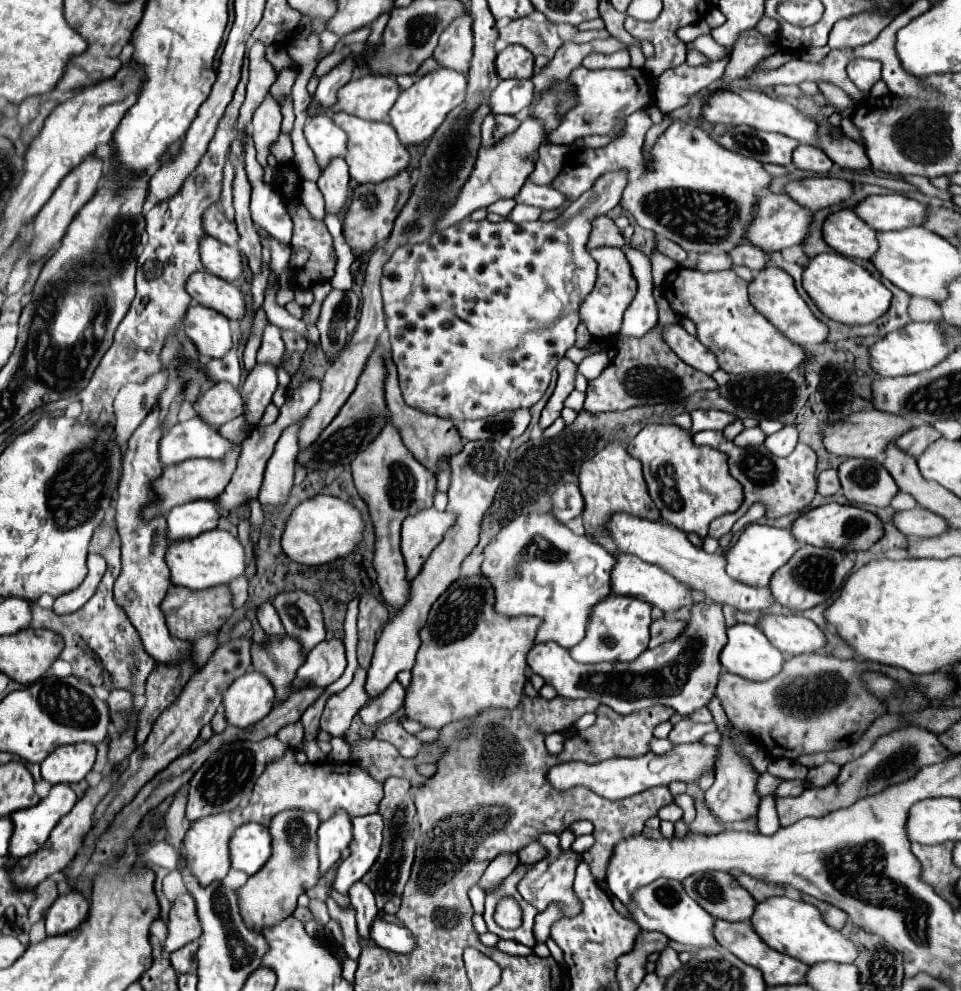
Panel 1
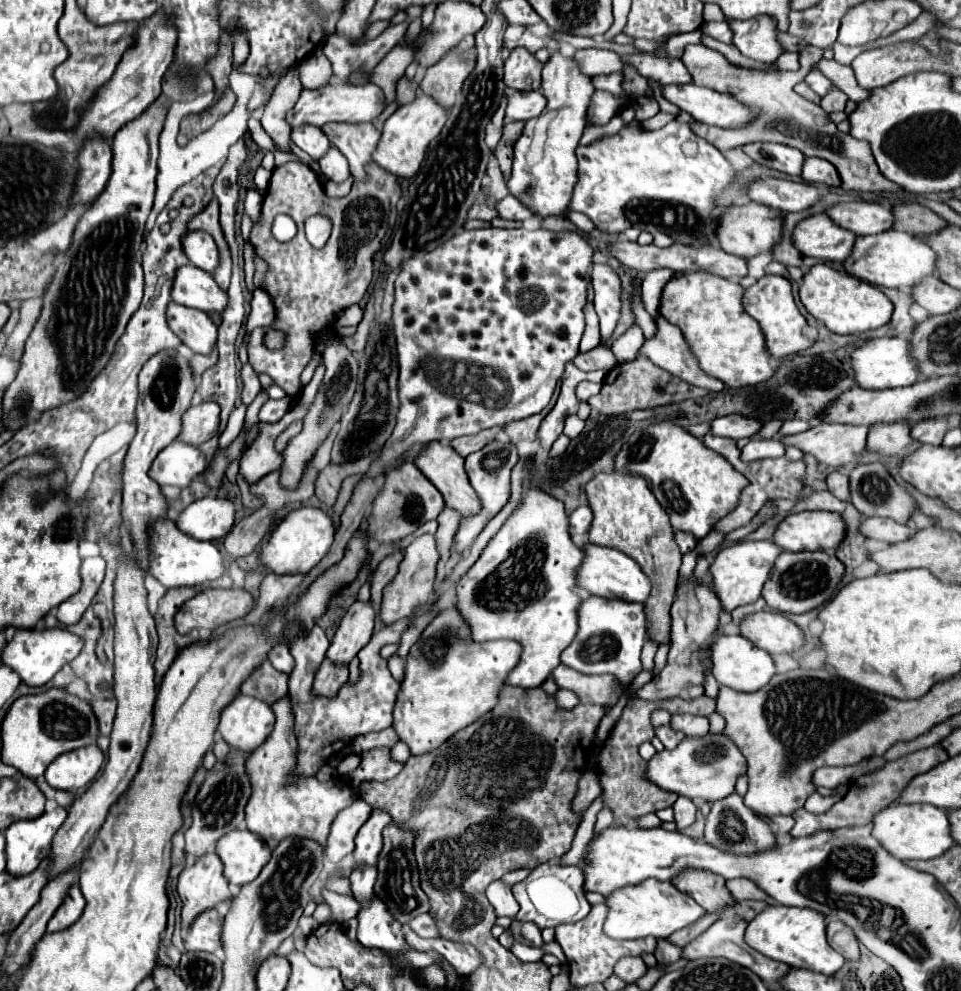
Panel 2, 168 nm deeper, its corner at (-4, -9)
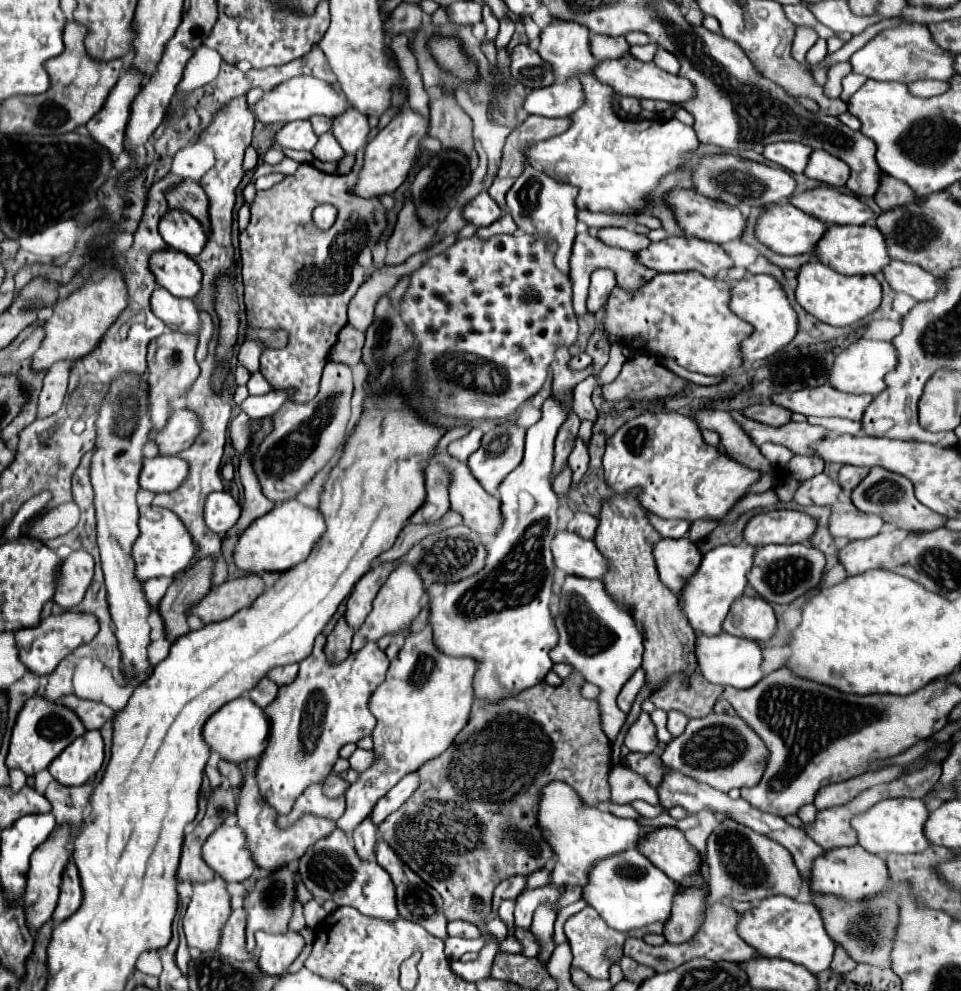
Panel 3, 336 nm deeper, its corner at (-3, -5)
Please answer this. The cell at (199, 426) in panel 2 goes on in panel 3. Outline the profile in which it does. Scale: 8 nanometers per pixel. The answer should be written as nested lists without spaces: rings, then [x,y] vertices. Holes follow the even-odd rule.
[[[179,409],[171,413],[171,419],[163,431],[157,433],[155,441],[161,455],[175,455],[183,449],[187,449],[197,433],[201,433],[201,421],[199,417],[189,409]]]

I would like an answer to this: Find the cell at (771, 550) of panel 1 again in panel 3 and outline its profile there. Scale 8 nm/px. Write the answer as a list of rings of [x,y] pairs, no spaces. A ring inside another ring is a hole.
[[[721,545],[703,555],[703,561],[693,577],[683,587],[683,613],[687,615],[691,627],[697,633],[719,635],[723,633],[723,621],[731,605],[743,595],[747,587],[747,575],[753,567],[753,557],[757,553],[755,545]]]

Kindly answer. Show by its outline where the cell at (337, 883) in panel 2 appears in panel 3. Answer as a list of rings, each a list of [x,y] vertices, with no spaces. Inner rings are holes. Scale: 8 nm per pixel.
[[[335,829],[331,837],[309,847],[309,851],[299,861],[299,873],[319,903],[333,899],[337,905],[355,907],[365,917],[381,921],[395,921],[399,917],[395,905],[395,887],[389,873],[375,861],[361,861],[353,849],[351,837],[339,829]]]

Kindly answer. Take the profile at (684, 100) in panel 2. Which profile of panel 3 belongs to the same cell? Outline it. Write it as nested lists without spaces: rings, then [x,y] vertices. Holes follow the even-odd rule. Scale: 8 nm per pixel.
[[[621,57],[621,59],[609,59],[603,61],[599,65],[595,65],[593,75],[611,85],[621,97],[637,97],[637,99],[655,99],[655,101],[667,101],[671,105],[681,105],[691,101],[693,95],[697,95],[697,89],[681,75],[671,75],[659,67],[655,67],[655,63],[641,63],[633,57]]]

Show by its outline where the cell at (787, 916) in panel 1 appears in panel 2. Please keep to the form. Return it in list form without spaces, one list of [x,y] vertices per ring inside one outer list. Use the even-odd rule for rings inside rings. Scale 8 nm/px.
[[[768,905],[762,913],[758,913],[752,919],[752,923],[748,923],[746,943],[754,947],[758,953],[764,953],[770,959],[782,961],[788,967],[810,969],[822,975],[834,975],[846,961],[826,941],[826,915],[814,909]]]

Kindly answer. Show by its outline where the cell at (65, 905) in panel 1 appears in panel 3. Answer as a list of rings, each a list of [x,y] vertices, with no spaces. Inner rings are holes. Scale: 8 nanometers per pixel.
[[[69,861],[69,867],[63,873],[63,883],[61,883],[61,895],[59,895],[59,903],[53,911],[53,921],[61,923],[65,919],[69,919],[69,915],[73,915],[83,903],[83,889],[81,889],[81,881],[77,875],[77,867],[73,861]]]

